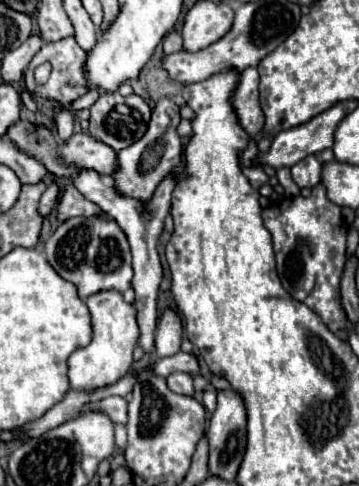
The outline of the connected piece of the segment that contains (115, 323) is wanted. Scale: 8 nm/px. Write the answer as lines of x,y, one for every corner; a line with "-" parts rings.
107,289
93,293
85,303
93,319
93,341
69,357
69,383
73,389
97,389
119,381
119,377
131,369
133,349
139,339
137,309
133,303
127,303
119,291

